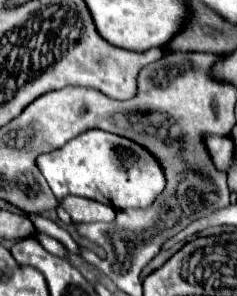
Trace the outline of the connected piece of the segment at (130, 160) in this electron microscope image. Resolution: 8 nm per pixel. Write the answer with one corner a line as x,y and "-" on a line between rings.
88,130
66,142
64,148
41,154
36,164
58,200
74,194
100,200
116,210
146,208
164,190
164,176
156,158
138,144
104,130

